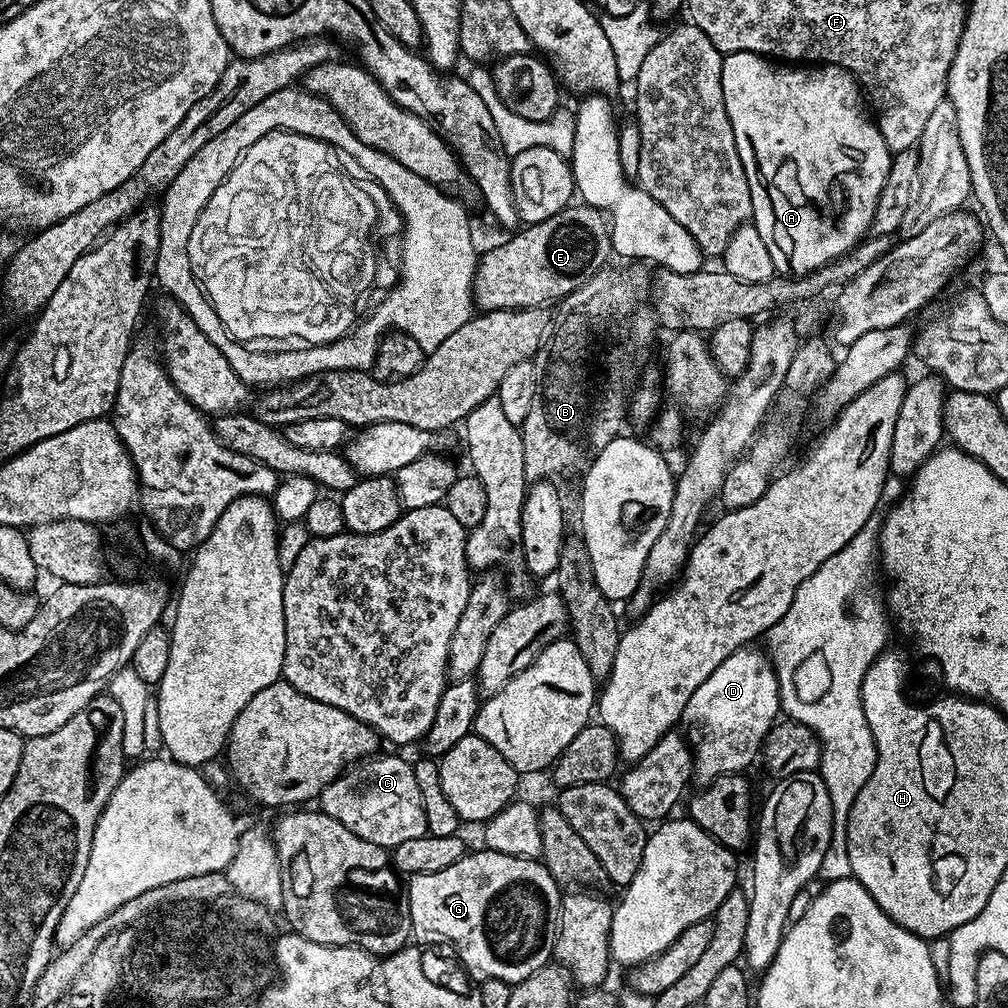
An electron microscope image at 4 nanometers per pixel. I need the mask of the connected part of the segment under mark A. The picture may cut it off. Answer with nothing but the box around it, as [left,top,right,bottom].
[722,52,893,278]

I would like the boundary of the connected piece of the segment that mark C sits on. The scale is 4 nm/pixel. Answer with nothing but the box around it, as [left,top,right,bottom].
[318,754,428,850]

